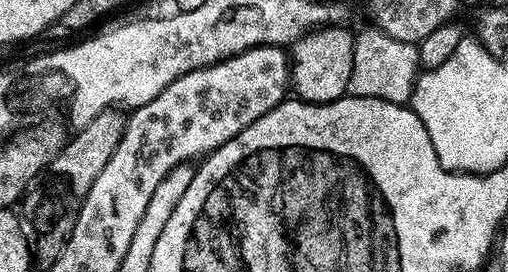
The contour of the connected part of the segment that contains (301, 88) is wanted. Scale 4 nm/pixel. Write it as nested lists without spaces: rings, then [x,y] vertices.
[[[330,24],[304,34],[291,46],[291,86],[296,97],[307,102],[333,102],[346,97],[355,60],[354,31],[341,24]]]

